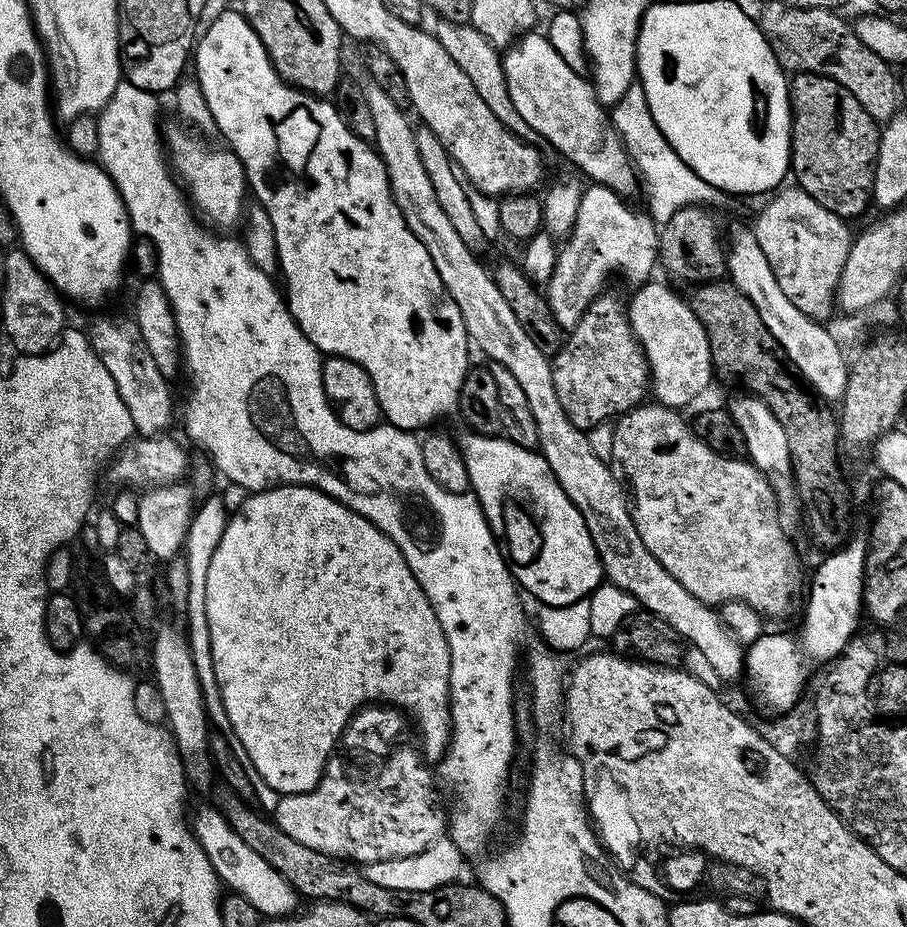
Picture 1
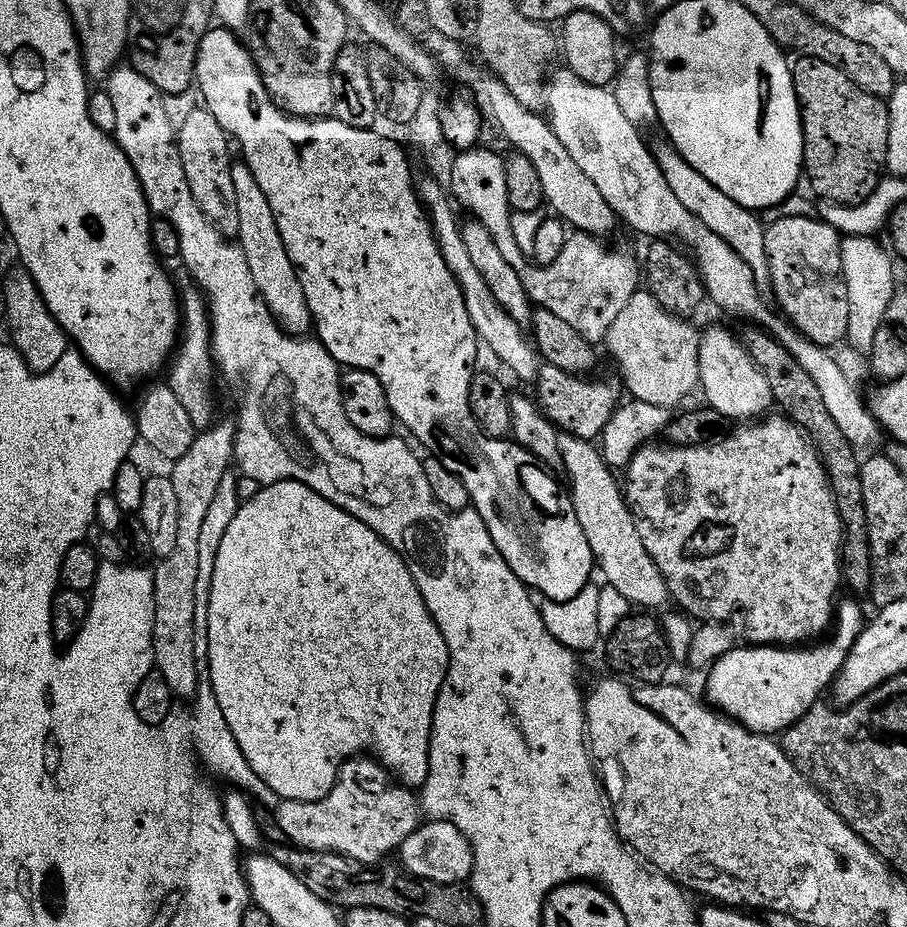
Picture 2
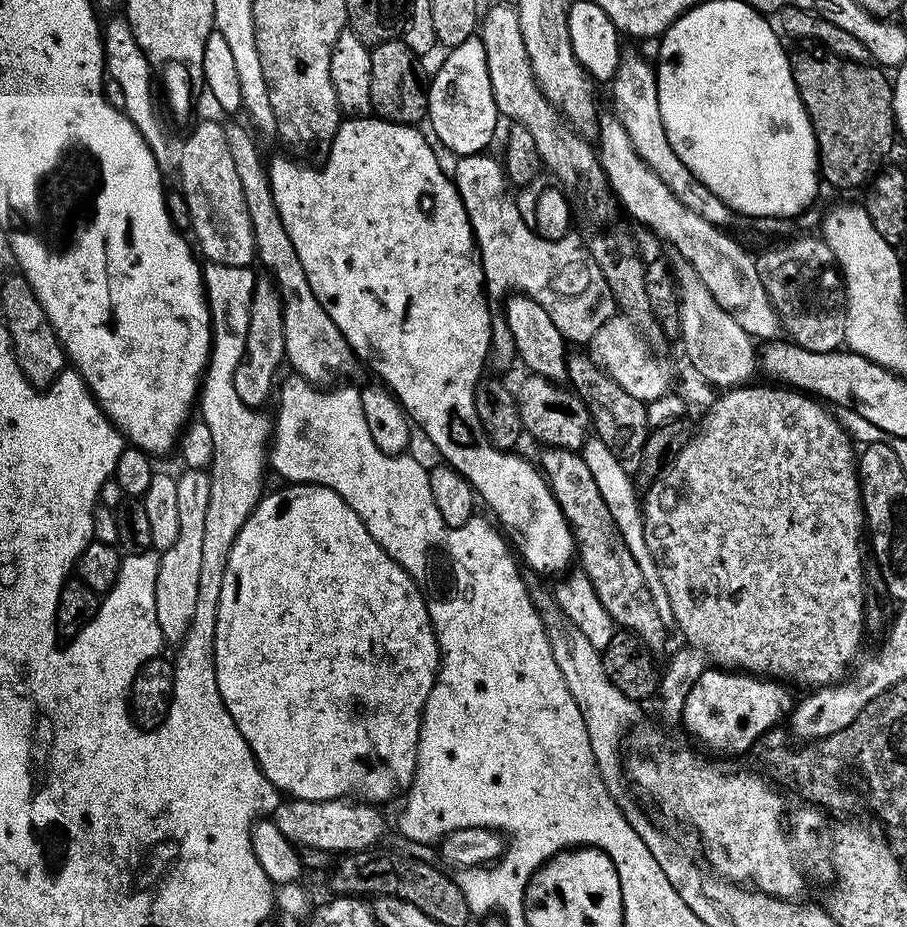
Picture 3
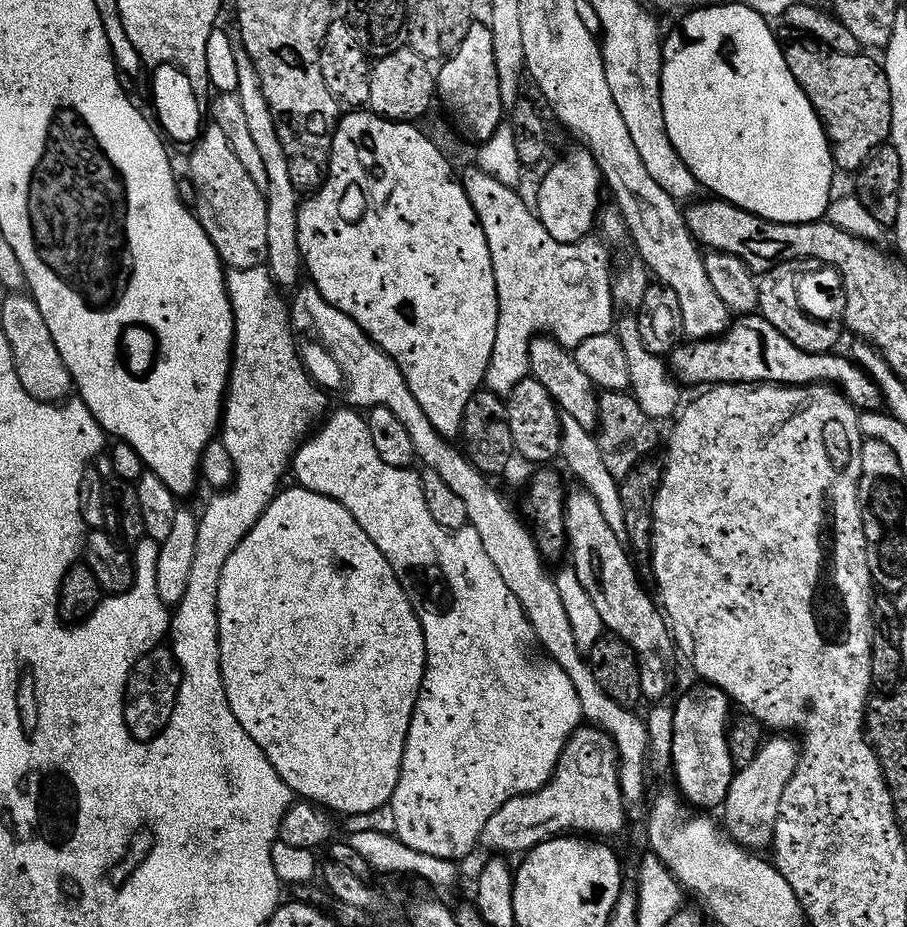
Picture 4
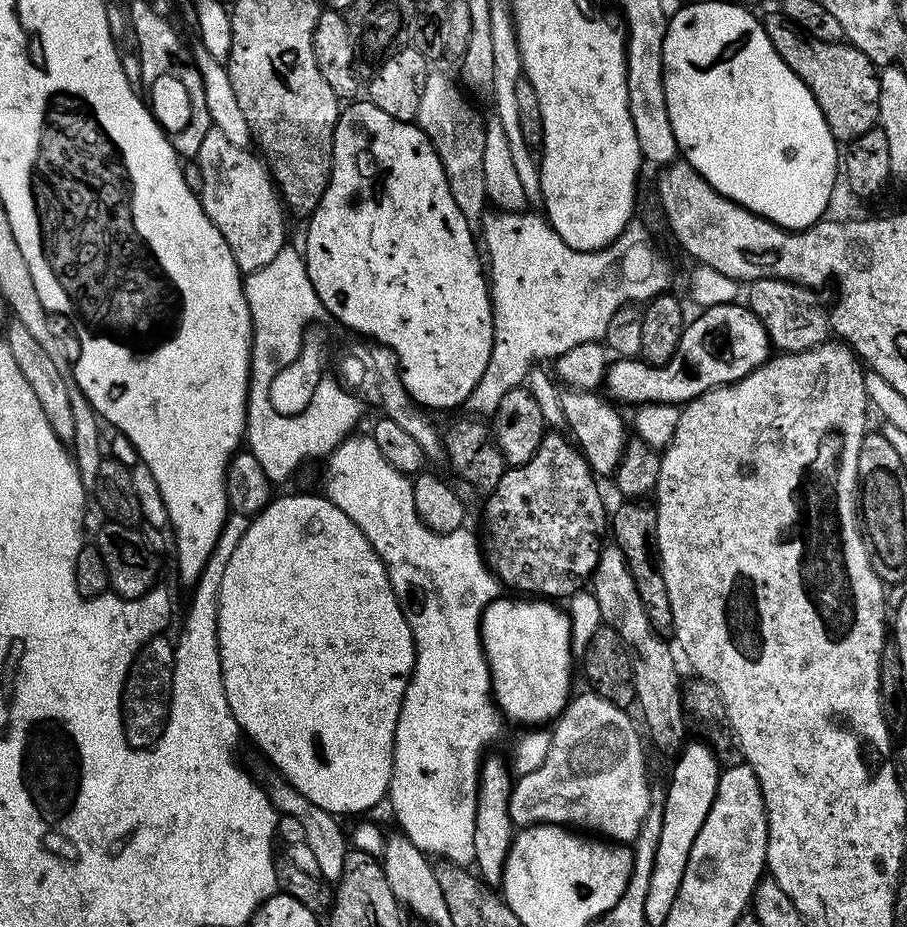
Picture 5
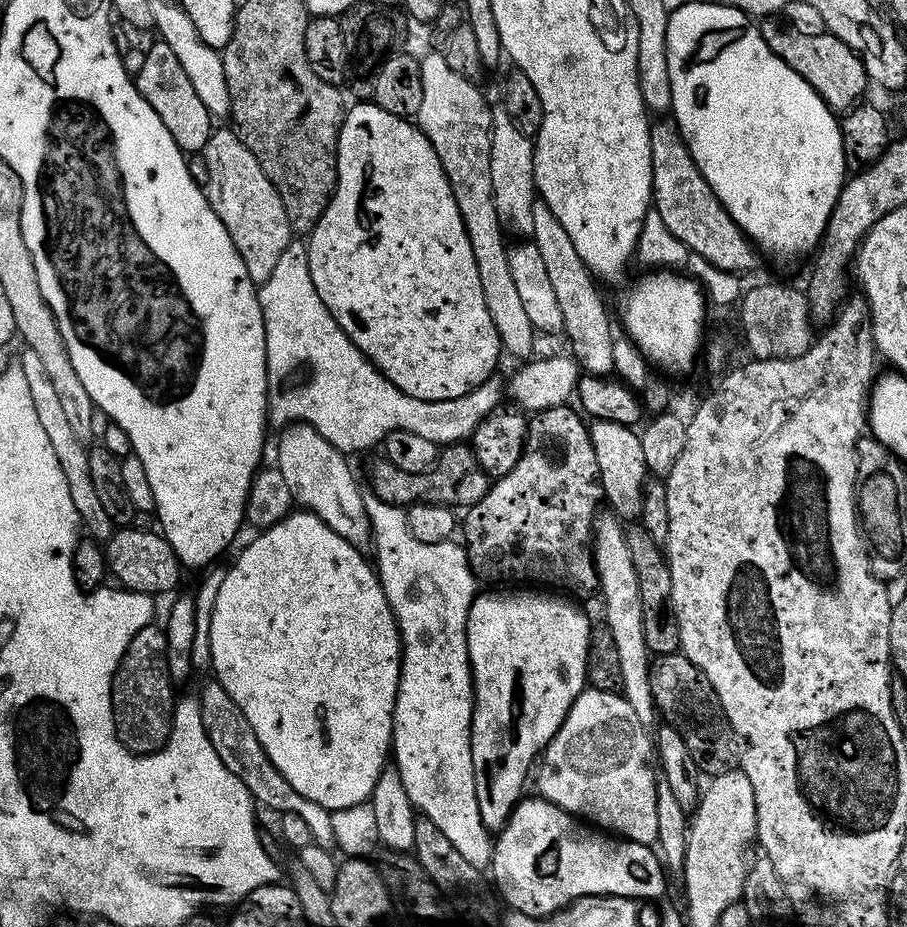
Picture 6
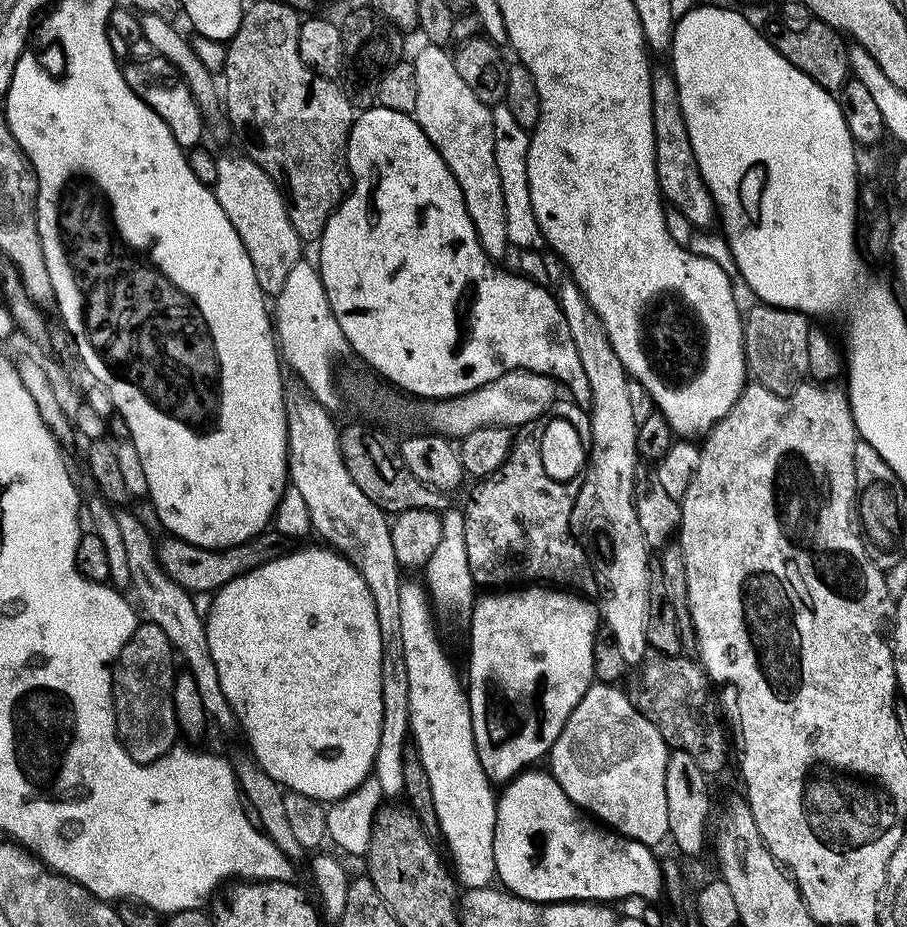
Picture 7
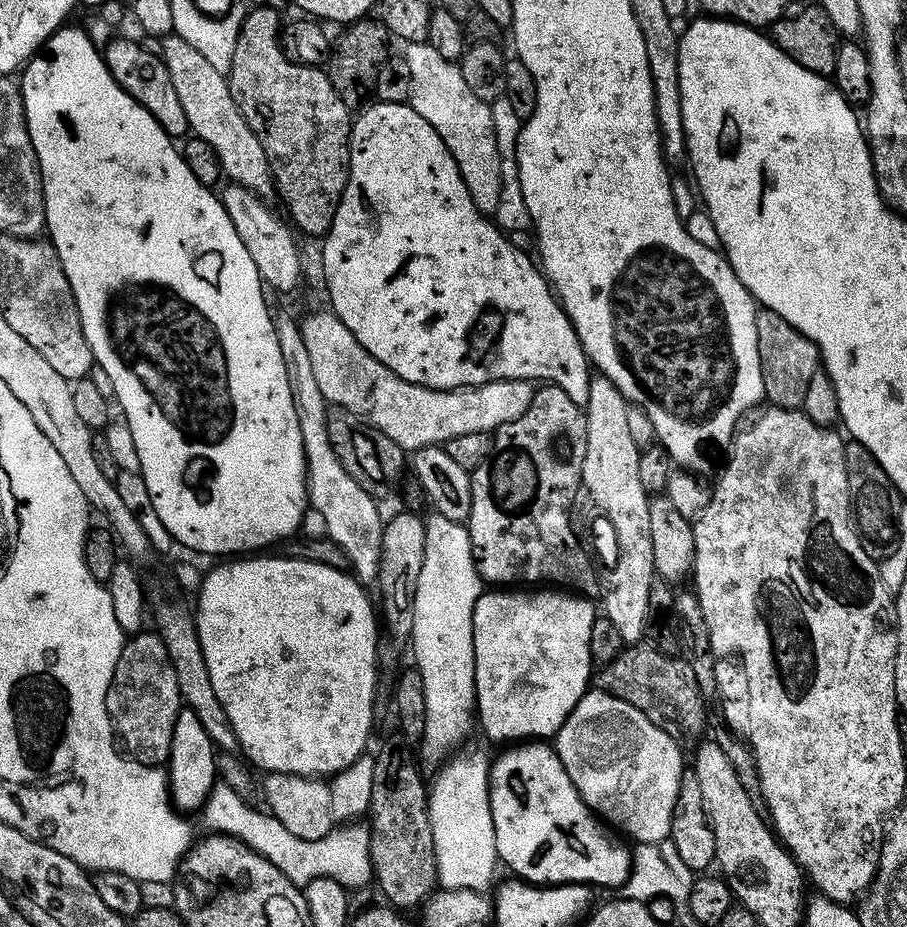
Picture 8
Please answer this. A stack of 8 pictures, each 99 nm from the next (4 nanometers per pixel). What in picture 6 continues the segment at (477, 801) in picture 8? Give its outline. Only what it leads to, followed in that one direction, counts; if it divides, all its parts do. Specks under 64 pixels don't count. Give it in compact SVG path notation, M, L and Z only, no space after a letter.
M369 495L365 499L364 506L368 514L369 525L372 528L371 547L374 551L376 550L376 560L374 556L376 575L380 577L380 585L384 588L386 598L392 607L392 613L396 615L396 625L400 627L400 647L402 649L400 658L400 685L398 686L396 705L392 715L391 753L394 755L394 767L398 774L401 775L401 780L406 788L406 794L409 795L410 802L413 804L415 811L423 819L434 822L434 826L438 826L438 830L442 830L442 834L446 834L446 838L450 838L450 843L462 853L462 858L466 858L466 862L470 862L478 869L487 869L492 862L494 840L490 832L484 828L482 821L480 821L478 802L474 794L474 766L470 758L470 738L472 737L472 663L468 660L466 622L470 614L470 606L478 595L476 575L472 573L472 568L468 564L468 554L463 543L457 542L455 539L443 540L437 544L418 542L418 538L414 538L414 534L410 534L408 513L401 505L387 504L376 496Z

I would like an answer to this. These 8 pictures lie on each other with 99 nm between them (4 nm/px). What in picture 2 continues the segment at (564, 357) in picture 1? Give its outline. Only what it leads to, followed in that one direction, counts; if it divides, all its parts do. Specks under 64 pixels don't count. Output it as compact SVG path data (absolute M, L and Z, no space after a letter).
M541 363L536 369L534 399L544 417L561 433L595 441L618 407L616 388L608 380L588 380L587 375L558 370L558 366Z

